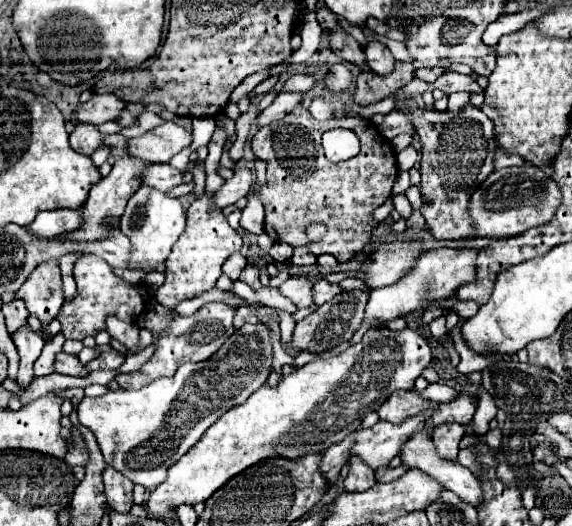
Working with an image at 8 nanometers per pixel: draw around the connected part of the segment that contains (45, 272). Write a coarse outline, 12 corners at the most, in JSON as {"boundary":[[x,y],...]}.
{"boundary":[[57,260],[39,264],[17,296],[45,328],[63,305]]}

